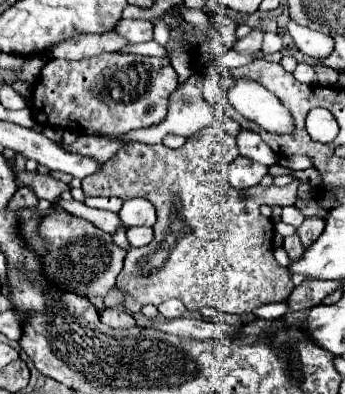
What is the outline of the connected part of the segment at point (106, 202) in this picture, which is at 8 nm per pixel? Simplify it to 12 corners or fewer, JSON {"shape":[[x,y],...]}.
{"shape":[[88,197],[94,209],[118,213],[124,201],[118,197]]}

